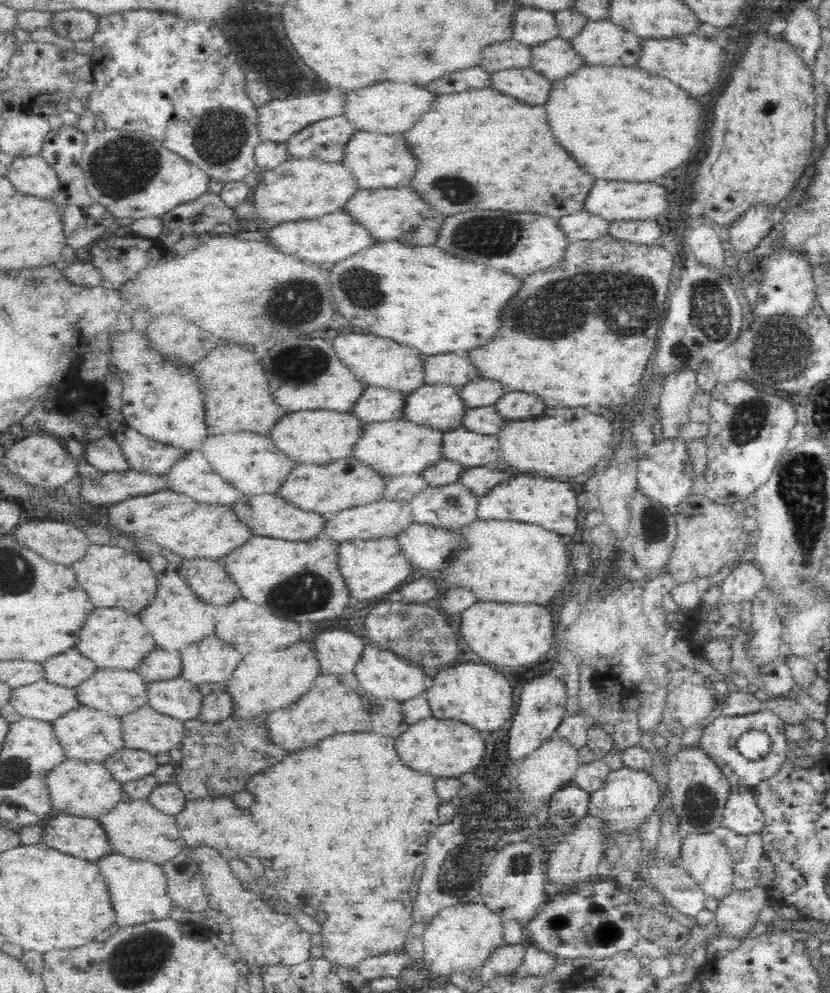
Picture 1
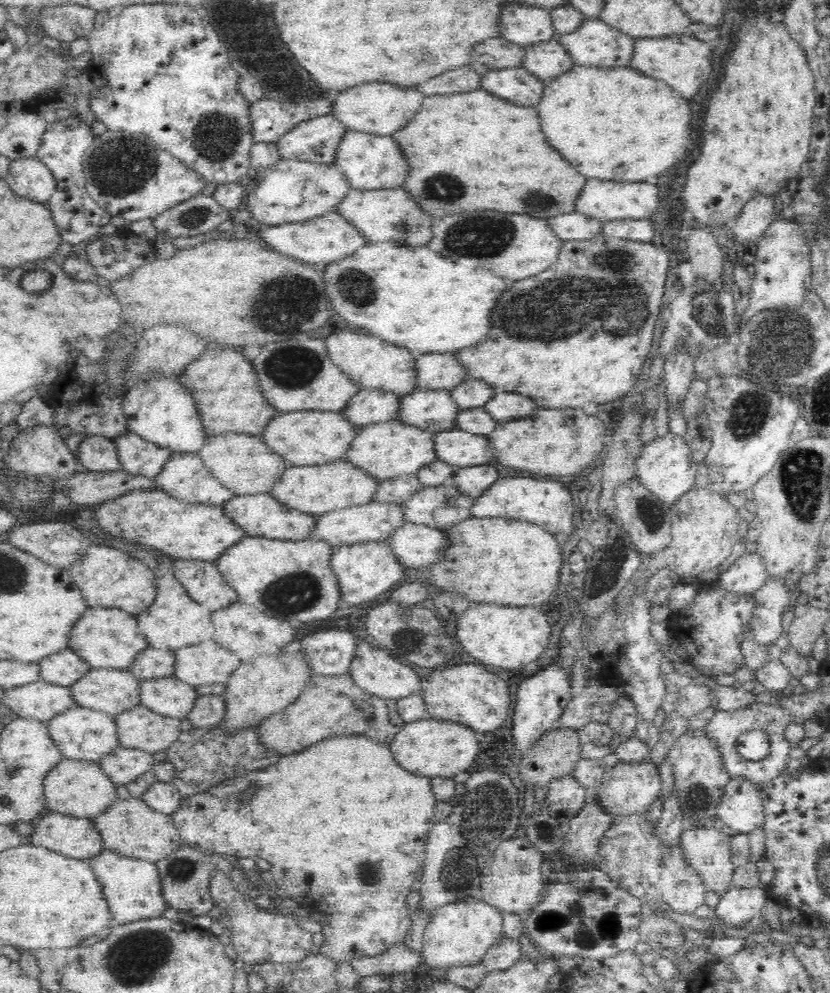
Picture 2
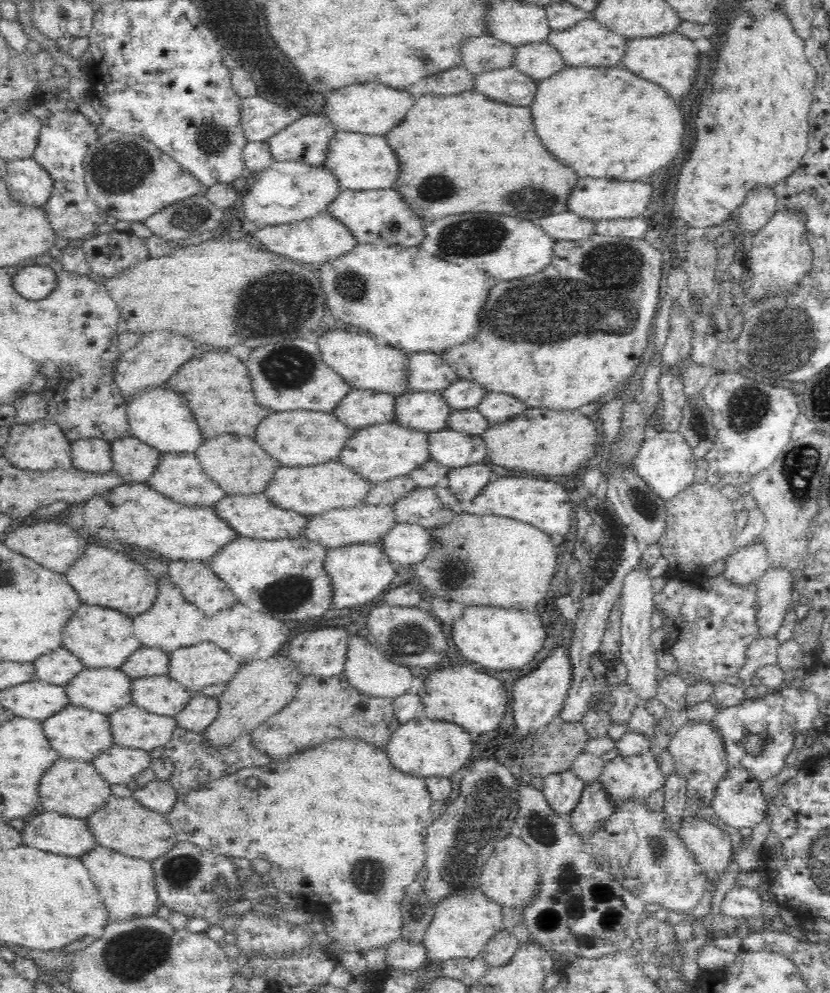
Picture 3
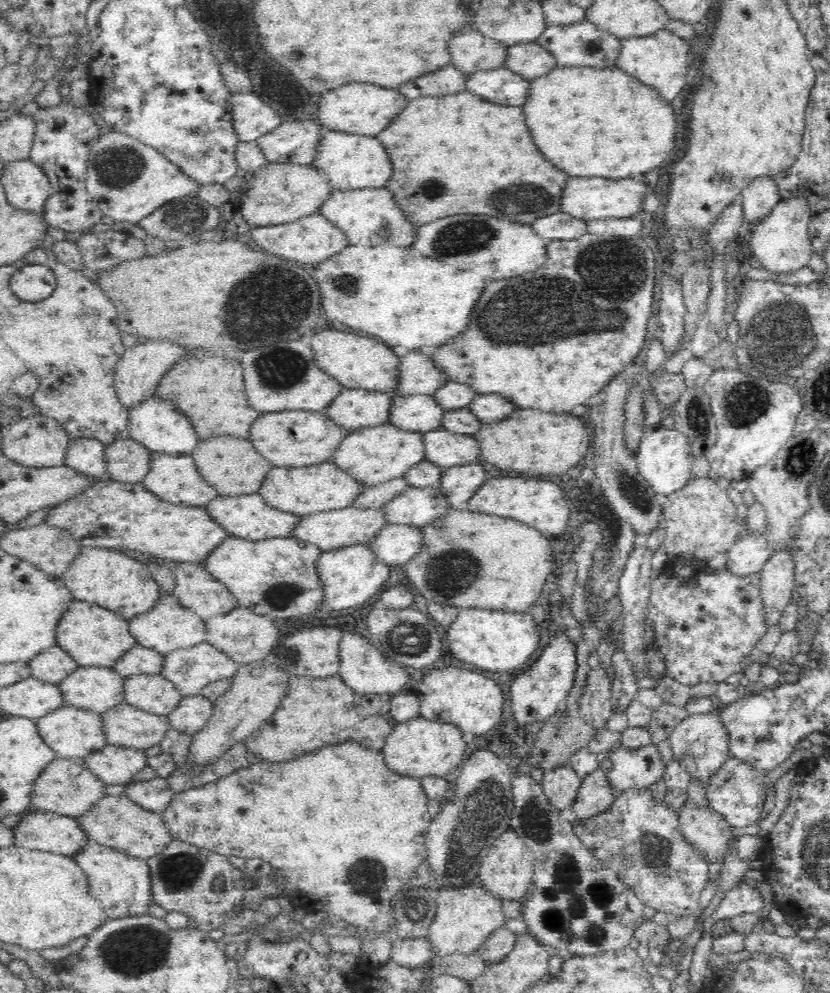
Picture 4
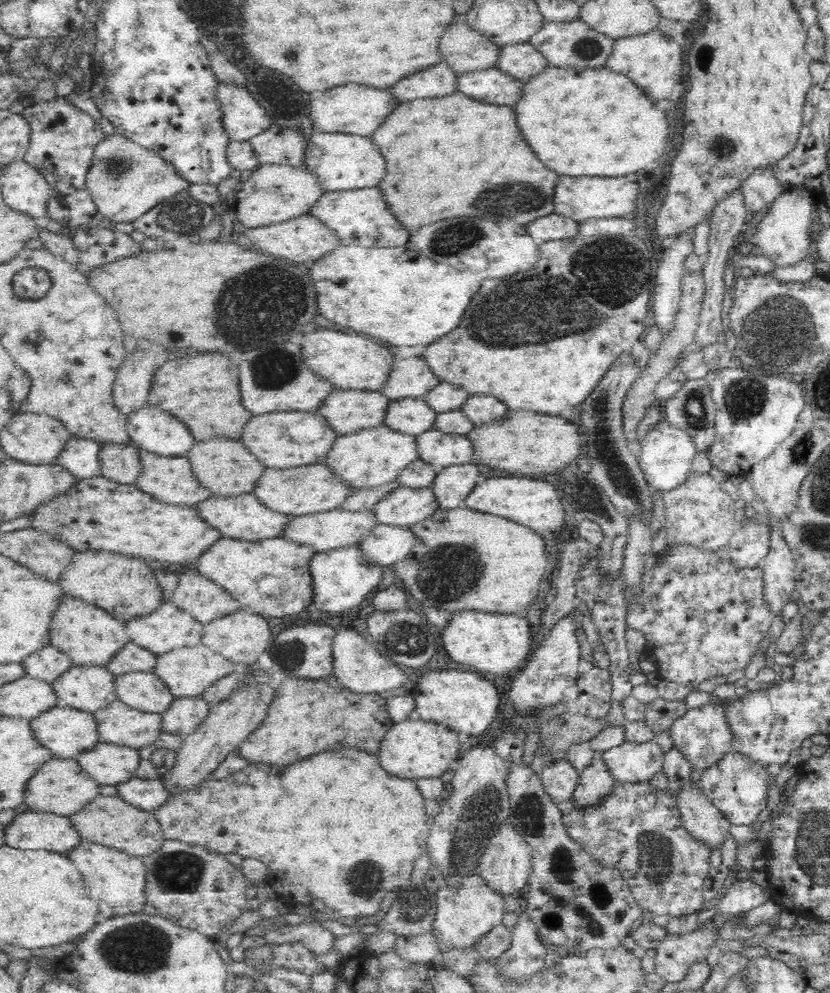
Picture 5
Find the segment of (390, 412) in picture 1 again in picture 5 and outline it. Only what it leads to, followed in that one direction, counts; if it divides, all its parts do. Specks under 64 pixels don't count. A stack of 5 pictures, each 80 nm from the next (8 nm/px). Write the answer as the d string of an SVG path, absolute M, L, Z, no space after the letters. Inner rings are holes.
M337 388L318 412L342 435L384 425L391 400L380 391Z

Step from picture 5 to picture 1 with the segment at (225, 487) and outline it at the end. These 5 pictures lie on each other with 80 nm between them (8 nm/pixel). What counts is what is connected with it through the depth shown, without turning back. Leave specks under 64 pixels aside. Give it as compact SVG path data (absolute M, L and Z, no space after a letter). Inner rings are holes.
M228 432L222 436L212 436L202 444L202 450L216 472L220 472L232 486L246 494L278 493L292 468L296 468L296 462L286 452L282 452L270 436L266 442L266 436L256 432Z

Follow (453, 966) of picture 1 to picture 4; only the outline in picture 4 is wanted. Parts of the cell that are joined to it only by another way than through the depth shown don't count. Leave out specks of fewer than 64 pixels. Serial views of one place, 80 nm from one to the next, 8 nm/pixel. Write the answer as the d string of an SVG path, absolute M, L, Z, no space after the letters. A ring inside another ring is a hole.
M483 886L440 889L435 893L435 899L437 909L426 936L435 959L452 954L474 954L492 932L506 926L503 901L494 898Z

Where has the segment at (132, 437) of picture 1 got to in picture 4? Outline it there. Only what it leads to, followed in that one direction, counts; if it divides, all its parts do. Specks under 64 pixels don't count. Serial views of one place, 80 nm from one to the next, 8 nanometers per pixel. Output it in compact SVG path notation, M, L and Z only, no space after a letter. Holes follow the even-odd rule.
M132 438L115 440L107 445L107 476L123 483L142 482L152 464L154 452Z

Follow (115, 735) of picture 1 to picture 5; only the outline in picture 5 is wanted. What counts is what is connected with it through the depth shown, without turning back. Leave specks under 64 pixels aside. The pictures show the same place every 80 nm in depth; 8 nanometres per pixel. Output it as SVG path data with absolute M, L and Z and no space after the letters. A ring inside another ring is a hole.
M57 706L49 712L44 712L44 715L32 719L31 725L32 732L40 743L51 750L55 757L61 759L80 756L101 742L96 717L92 713L76 708Z

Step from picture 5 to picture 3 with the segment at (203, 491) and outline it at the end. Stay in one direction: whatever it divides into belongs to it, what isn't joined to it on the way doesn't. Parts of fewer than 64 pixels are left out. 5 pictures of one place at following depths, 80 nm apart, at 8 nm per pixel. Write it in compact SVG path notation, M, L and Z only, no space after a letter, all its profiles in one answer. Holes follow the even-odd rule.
M163 453L159 467L154 471L154 474L150 476L146 484L156 490L156 492L166 495L173 501L188 506L200 506L200 504L202 504L212 507L228 495L223 488L220 488L220 486L206 474L206 471L202 470L200 460L198 460L196 454Z

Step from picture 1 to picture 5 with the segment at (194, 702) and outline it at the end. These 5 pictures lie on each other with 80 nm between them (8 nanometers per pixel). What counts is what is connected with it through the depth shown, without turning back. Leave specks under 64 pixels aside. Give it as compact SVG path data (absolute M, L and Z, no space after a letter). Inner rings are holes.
M128 672L116 675L119 701L144 713L164 715L177 700L170 687L156 673Z

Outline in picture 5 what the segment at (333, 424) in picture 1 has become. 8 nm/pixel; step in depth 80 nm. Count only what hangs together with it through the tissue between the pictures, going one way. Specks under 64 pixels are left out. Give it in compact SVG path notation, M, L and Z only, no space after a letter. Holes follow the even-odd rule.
M290 410L254 416L242 440L267 467L294 468L322 463L341 435L318 411Z

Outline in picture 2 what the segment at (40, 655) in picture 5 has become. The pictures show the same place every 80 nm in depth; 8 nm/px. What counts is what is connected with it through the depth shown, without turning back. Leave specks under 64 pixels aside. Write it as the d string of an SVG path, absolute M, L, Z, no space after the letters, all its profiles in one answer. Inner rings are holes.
M64 650L58 652L56 656L48 656L48 660L40 660L38 664L42 668L40 679L65 687L72 686L92 669L88 661L80 658L72 650Z

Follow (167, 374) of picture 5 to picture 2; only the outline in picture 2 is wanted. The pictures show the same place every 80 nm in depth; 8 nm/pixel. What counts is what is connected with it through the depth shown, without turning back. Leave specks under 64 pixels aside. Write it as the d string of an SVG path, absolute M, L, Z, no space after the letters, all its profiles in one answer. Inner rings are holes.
M220 348L214 352L206 352L200 360L192 362L184 370L184 380L196 388L196 398L200 400L200 414L204 420L204 428L210 436L218 436L224 432L246 432L246 434L262 434L270 420L278 414L272 404L268 404L258 372L252 370L252 364L242 358L234 348Z

